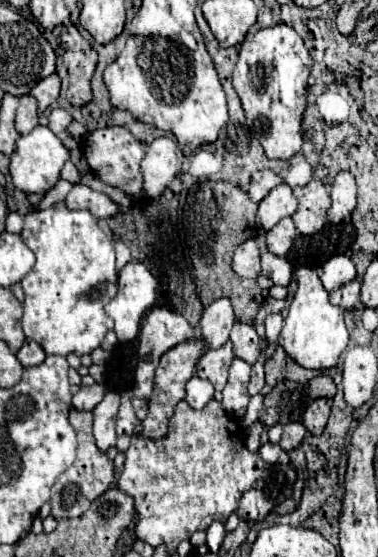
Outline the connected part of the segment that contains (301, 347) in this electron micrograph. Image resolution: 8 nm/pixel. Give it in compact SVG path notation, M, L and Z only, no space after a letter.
M297 268L293 272L297 282L297 292L289 304L287 316L283 320L283 330L279 334L279 344L285 348L287 356L299 366L311 370L327 370L337 366L341 352L349 342L349 332L343 320L343 310L329 302L329 294L323 288L315 268Z

